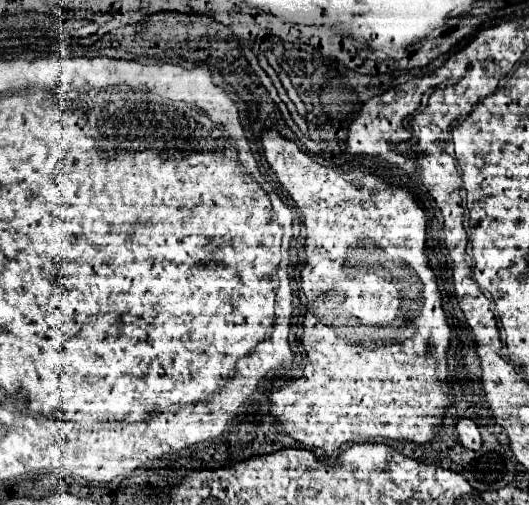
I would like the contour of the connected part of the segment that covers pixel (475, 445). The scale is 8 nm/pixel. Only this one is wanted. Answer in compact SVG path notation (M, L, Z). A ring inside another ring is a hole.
M459 419L457 425L455 425L459 437L461 437L461 443L471 449L471 451L479 451L481 449L481 433L475 425L475 421L471 419Z

